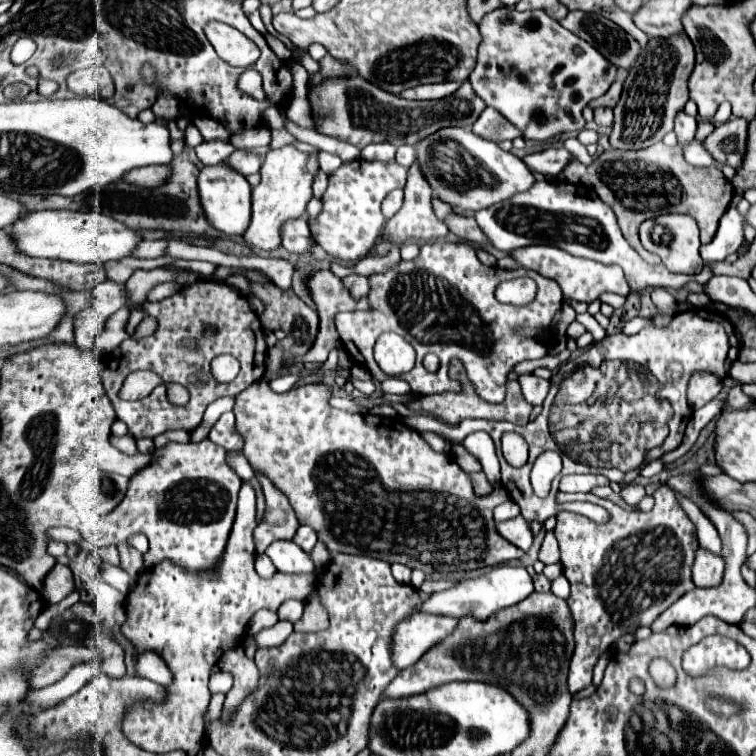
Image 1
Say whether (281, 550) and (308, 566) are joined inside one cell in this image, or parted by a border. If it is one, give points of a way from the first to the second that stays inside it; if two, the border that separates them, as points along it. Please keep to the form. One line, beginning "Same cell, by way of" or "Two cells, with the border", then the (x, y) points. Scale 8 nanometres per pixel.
Same cell, by way of (295, 555)

